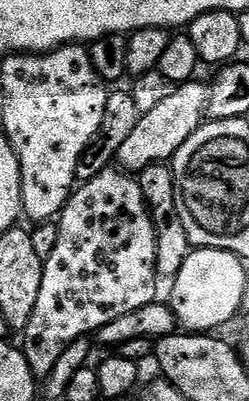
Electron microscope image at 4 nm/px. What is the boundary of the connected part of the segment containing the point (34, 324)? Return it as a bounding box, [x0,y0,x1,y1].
[22,167,158,379]

